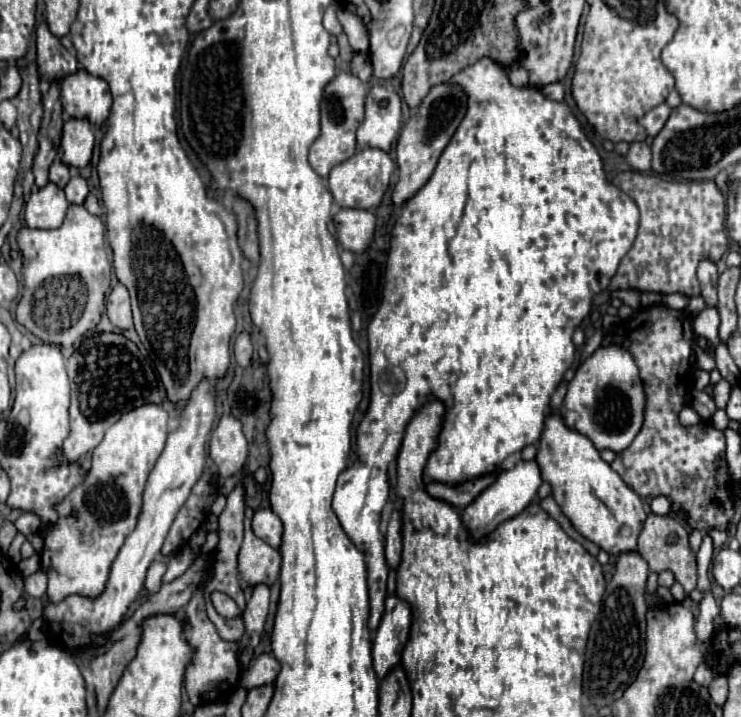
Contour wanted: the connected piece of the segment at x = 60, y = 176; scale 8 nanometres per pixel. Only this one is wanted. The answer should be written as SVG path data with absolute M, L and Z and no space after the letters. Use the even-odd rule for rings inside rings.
M57 158L57 160L53 162L53 166L49 168L49 180L55 182L57 186L65 188L67 182L69 182L69 178L71 178L71 168L69 168L67 164L63 164L63 162Z

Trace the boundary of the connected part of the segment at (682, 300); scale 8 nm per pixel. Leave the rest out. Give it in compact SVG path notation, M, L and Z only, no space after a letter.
M667 294L667 296L665 296L665 304L667 304L669 308L675 308L675 310L685 310L687 302L689 302L689 298L683 296L683 294Z

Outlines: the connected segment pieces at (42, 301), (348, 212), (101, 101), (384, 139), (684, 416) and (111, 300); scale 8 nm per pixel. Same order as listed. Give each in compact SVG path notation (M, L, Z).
M71 204L63 224L55 230L31 230L23 226L17 232L17 244L23 252L23 296L17 304L17 322L33 332L41 342L75 346L81 338L95 332L105 306L105 292L111 284L111 264L105 254L105 226L99 216L89 214L81 204Z
M343 208L335 214L335 230L337 240L343 246L343 250L349 252L363 252L371 240L377 226L377 218L369 210L355 210L355 208Z
M79 70L61 80L61 102L69 116L89 118L89 122L105 126L113 100L103 78Z
M375 84L369 94L367 94L367 102L365 102L365 120L357 130L357 146L361 150L365 148L379 148L385 152L391 152L391 144L397 138L401 128L401 98L395 90L389 90L385 86Z
M683 406L681 412L679 412L679 422L683 426L693 426L693 424L699 424L699 416L695 410L691 410L689 406Z
M115 284L109 298L107 298L107 316L109 320L121 328L121 330L129 330L133 326L131 320L131 304L129 304L129 292L123 284Z

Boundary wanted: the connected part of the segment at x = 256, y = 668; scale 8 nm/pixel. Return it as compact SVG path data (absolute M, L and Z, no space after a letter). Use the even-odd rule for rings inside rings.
M261 654L251 664L251 668L243 674L241 686L251 690L251 688L257 688L263 684L271 684L271 682L275 682L277 674L279 674L279 662L271 654Z

